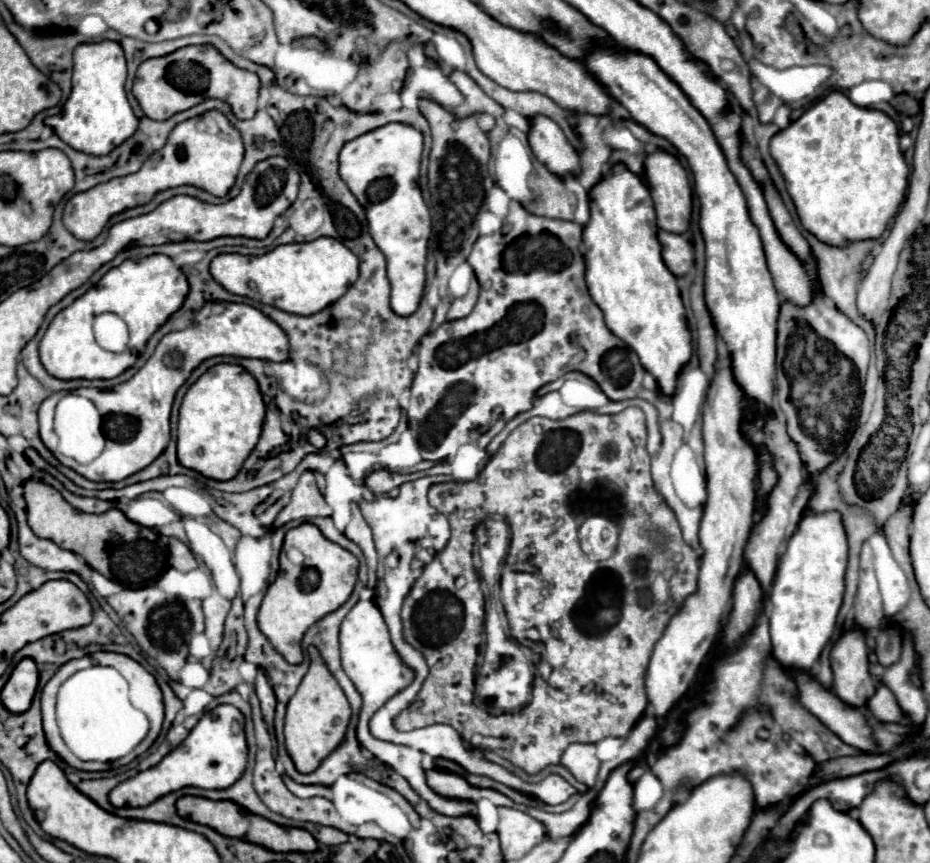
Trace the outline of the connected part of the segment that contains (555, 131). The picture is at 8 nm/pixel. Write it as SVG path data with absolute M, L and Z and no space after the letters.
M536 116L530 118L530 130L528 130L528 142L538 162L548 166L558 176L566 174L578 174L580 172L580 160L576 148L568 142L560 126L552 122L550 118Z

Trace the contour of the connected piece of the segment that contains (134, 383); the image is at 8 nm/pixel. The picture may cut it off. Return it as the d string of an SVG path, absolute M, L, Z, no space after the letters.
M206 302L194 316L194 320L178 332L166 334L154 354L148 358L148 362L134 374L128 382L118 384L111 389L79 388L72 391L60 391L48 396L40 410L40 436L46 446L56 446L58 438L54 432L54 410L58 400L62 400L66 394L76 394L86 400L86 404L92 404L100 410L106 430L106 448L104 452L90 464L78 464L72 462L72 458L62 456L56 452L56 458L82 474L88 480L94 482L118 482L124 480L146 466L150 466L168 446L170 442L170 410L174 402L176 390L182 386L180 370L184 376L184 382L192 374L194 368L200 366L200 362L212 358L212 356L236 356L236 358L254 358L269 360L272 362L284 362L288 360L288 338L282 332L282 328L272 322L268 316L264 316L260 310L246 306L246 304L232 304L232 302Z

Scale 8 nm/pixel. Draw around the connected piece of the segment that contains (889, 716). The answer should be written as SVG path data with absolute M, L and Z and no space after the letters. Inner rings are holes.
M878 684L876 694L868 700L868 708L870 708L870 716L874 716L880 722L902 722L904 720L902 708L896 704L894 694L884 684Z

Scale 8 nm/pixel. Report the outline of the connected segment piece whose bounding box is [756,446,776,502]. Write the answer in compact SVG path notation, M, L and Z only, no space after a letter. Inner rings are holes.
M756 446L758 452L758 462L760 462L760 490L758 490L758 500L762 502L772 486L776 484L776 472L772 470L772 460L768 458L768 450L764 446Z

